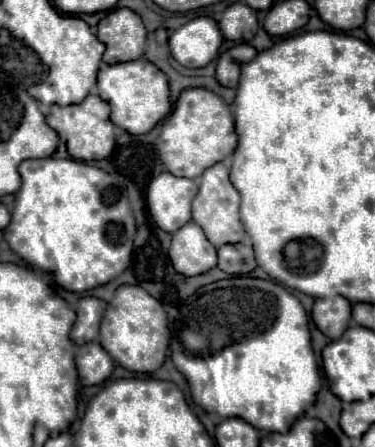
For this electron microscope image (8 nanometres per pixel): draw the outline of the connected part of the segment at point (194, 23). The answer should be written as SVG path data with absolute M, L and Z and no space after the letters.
M196 17L176 29L168 39L172 57L190 69L206 67L222 45L222 33L218 23L210 17Z

